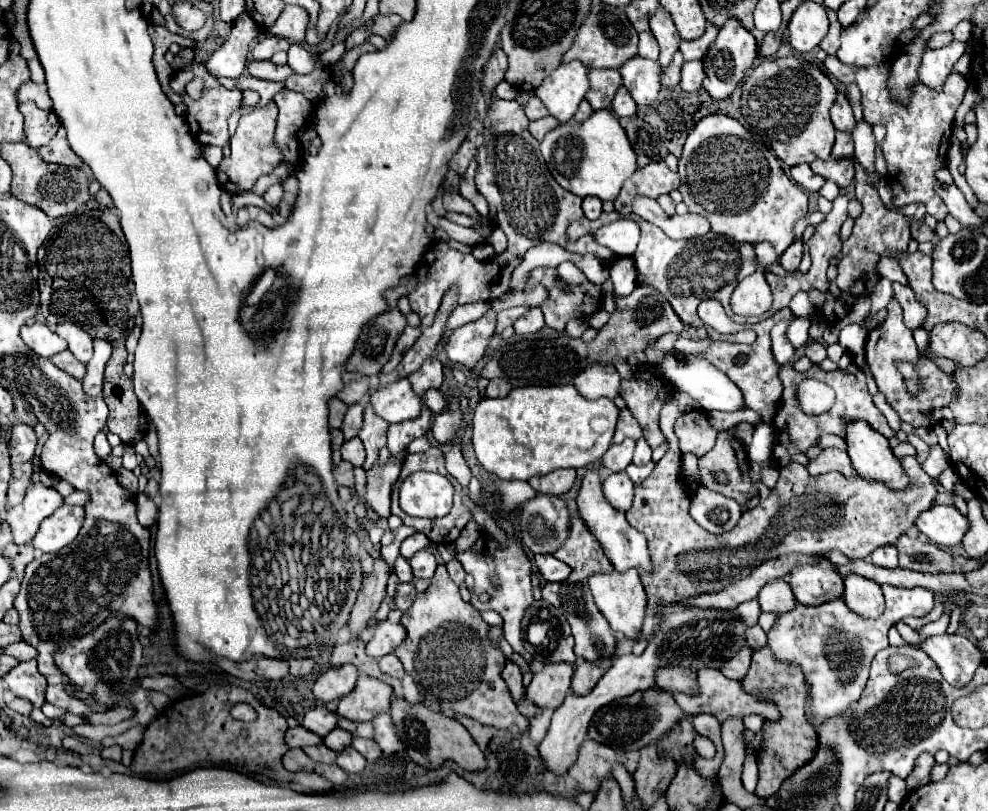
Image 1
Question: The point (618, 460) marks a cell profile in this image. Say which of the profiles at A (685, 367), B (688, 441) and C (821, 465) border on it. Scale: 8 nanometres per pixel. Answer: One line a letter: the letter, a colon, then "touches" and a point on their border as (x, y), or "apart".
A: apart
B: apart
C: apart

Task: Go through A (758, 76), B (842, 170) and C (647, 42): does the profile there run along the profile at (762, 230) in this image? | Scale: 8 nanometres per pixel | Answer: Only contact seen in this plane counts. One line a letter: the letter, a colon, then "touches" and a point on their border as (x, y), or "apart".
A: touches (772, 152)
B: apart
C: apart

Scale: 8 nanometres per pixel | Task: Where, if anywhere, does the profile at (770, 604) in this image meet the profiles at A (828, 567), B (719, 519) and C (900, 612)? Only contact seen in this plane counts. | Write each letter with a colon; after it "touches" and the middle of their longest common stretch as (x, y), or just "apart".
A: touches (791, 590)
B: apart
C: touches (788, 610)

